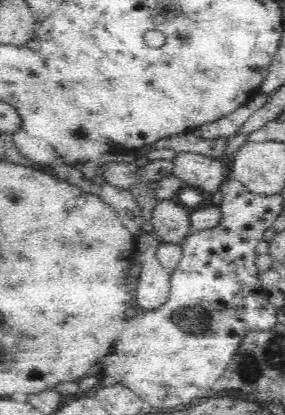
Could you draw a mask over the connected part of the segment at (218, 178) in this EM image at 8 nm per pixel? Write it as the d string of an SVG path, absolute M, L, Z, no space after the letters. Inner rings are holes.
M154 149L147 155L150 160L172 160L172 173L184 185L219 196L225 174L221 158L210 159L194 152L176 153L172 149Z

